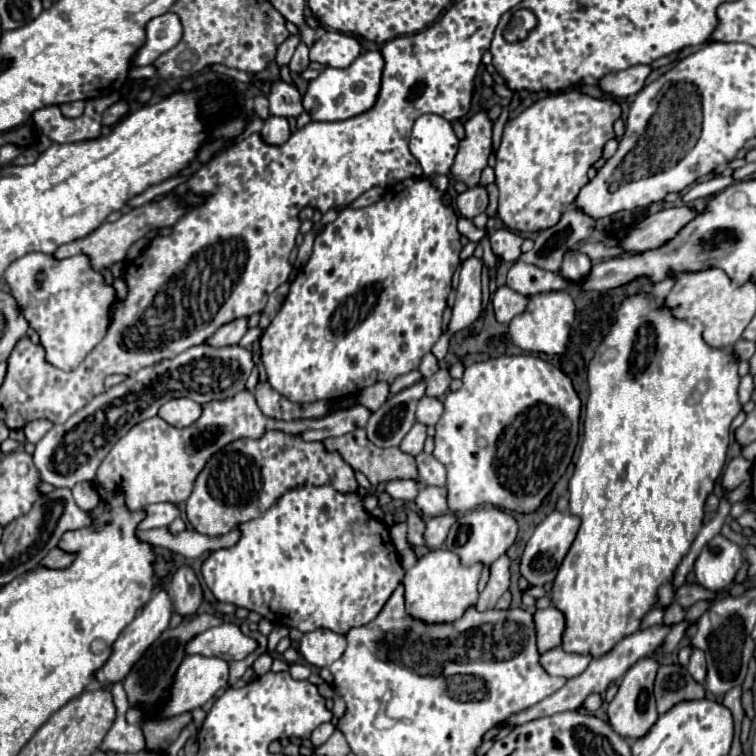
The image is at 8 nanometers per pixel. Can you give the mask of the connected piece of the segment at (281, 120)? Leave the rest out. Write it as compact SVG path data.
M269 117L261 129L261 137L269 145L281 145L289 139L289 121L285 117Z

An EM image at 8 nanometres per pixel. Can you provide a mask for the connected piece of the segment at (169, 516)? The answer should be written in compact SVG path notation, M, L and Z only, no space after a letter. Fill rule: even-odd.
M155 503L155 505L147 505L145 507L147 517L141 521L139 529L153 529L153 527L167 527L171 525L173 519L177 519L181 515L179 505L175 503Z

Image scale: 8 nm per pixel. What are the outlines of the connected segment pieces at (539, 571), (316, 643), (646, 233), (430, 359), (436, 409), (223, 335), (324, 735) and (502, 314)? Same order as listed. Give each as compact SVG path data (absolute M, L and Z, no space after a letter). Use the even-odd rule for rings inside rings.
M553 511L551 515L547 515L537 529L533 531L531 539L525 545L523 557L521 557L521 575L531 583L531 585L547 585L553 583L559 571L559 565L563 563L569 547L575 541L575 535L581 527L581 519L577 515L571 513L561 513L561 511Z
M329 629L305 633L299 642L299 652L304 661L315 667L329 667L345 651L345 637Z
M689 205L663 209L647 217L645 221L641 221L631 231L631 235L621 241L621 245L633 253L657 249L659 245L665 245L667 241L671 241L671 237L675 237L675 233L679 233L679 229L683 229L683 225L691 223L695 217L697 217L697 211Z
M431 352L426 353L421 360L421 367L418 368L421 373L423 373L423 377L427 379L431 373L435 373L439 369L439 365L437 365L437 359L433 357Z
M421 397L417 405L417 419L425 425L437 425L439 417L443 415L443 401L433 397Z
M239 317L239 321L229 321L227 325L219 327L213 337L207 339L209 345L213 347L223 347L223 345L235 345L243 339L247 333L247 317Z
M323 723L323 725L319 725L319 727L311 733L313 745L323 745L323 743L331 737L333 731L335 731L335 725L333 725L333 723Z
M499 287L493 295L493 309L499 323L509 323L515 315L519 315L527 305L527 297L515 293L509 287Z

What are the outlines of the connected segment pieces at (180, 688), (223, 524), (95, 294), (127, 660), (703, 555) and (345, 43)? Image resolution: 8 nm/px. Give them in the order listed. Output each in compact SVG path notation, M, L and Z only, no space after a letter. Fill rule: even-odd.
M187 655L177 669L171 703L163 707L159 717L173 717L205 705L219 689L227 687L229 663L221 657Z
M273 429L259 439L237 439L217 451L195 479L185 513L197 533L225 535L239 523L263 515L287 489L297 485L333 485L341 493L359 489L353 469L339 453L325 451L323 443L299 441L299 437Z
M27 253L7 267L5 281L29 327L39 335L45 359L53 367L63 371L75 369L107 335L117 293L101 271L91 267L87 255L57 259L45 253Z
M159 589L159 591L151 597L151 601L143 607L143 611L123 629L123 633L119 635L119 639L117 639L115 645L113 645L113 653L111 653L109 661L95 673L97 681L99 681L101 685L121 681L121 679L129 673L131 665L135 665L135 661L145 653L145 649L167 629L167 625L169 625L169 621L171 621L171 615L173 615L171 595L169 595L165 589Z
M721 533L715 537L717 539L711 539L701 549L693 571L699 585L711 591L723 591L733 583L739 567L743 565L743 555L741 547L725 539Z
M325 31L323 37L311 47L309 57L311 61L327 67L349 67L359 51L361 45L355 37L337 31Z

